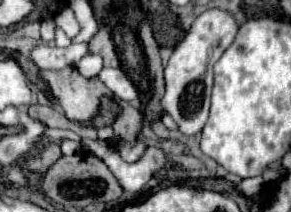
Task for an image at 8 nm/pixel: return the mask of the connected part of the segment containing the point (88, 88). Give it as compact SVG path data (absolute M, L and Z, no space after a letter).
M63 68L57 72L41 70L39 74L69 120L87 122L97 114L99 98L103 96L103 84L97 78L83 78L77 68Z

